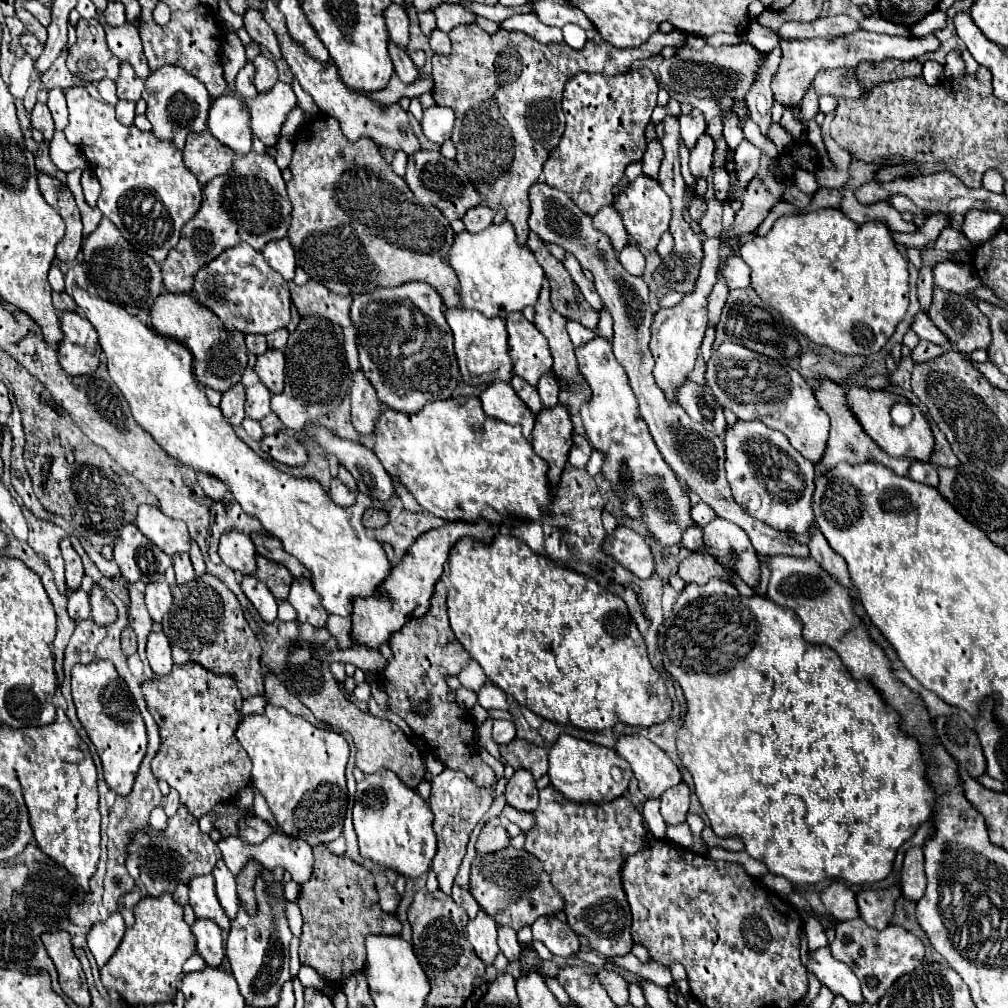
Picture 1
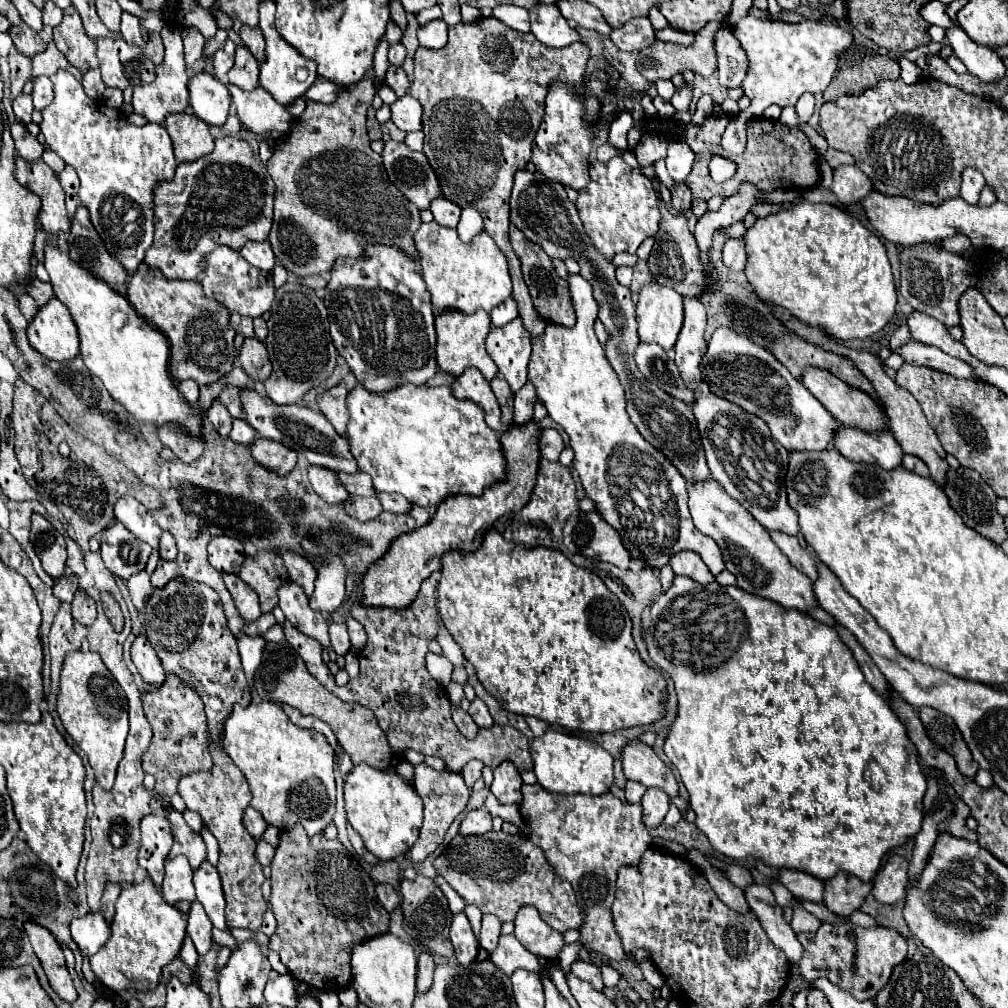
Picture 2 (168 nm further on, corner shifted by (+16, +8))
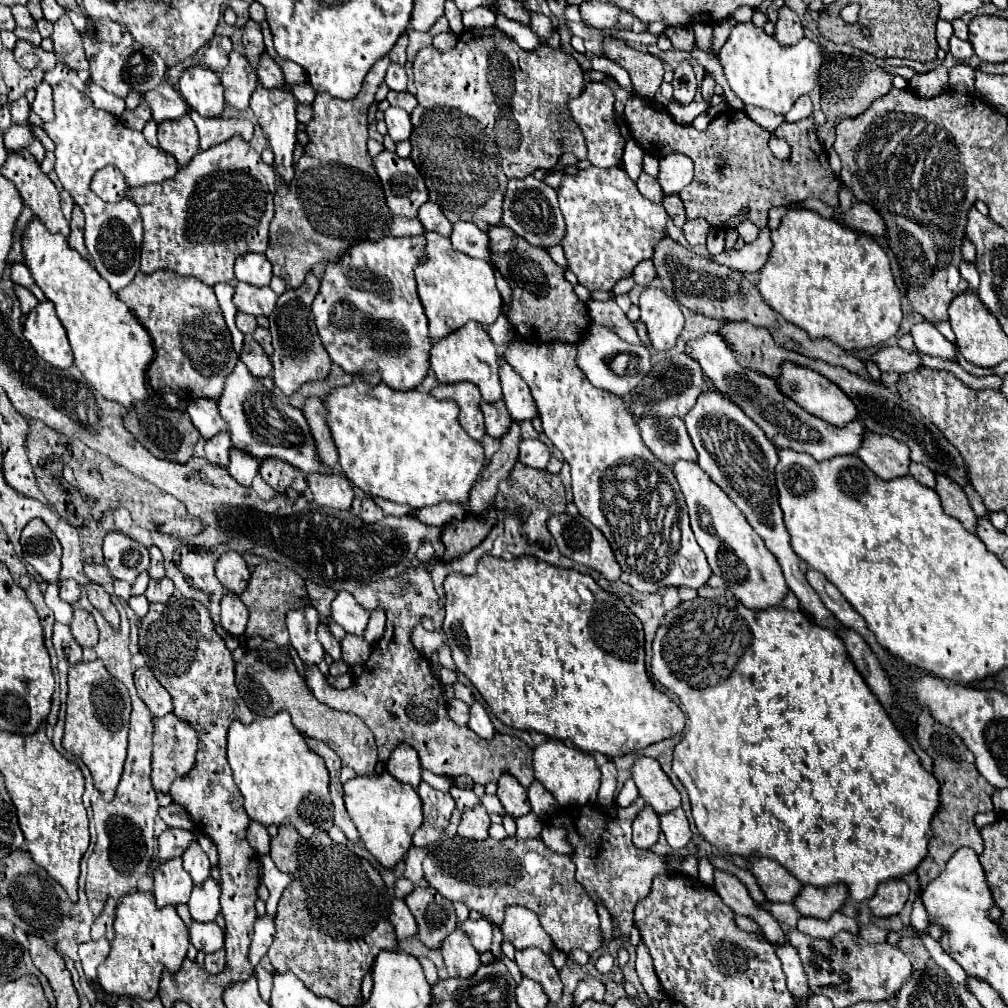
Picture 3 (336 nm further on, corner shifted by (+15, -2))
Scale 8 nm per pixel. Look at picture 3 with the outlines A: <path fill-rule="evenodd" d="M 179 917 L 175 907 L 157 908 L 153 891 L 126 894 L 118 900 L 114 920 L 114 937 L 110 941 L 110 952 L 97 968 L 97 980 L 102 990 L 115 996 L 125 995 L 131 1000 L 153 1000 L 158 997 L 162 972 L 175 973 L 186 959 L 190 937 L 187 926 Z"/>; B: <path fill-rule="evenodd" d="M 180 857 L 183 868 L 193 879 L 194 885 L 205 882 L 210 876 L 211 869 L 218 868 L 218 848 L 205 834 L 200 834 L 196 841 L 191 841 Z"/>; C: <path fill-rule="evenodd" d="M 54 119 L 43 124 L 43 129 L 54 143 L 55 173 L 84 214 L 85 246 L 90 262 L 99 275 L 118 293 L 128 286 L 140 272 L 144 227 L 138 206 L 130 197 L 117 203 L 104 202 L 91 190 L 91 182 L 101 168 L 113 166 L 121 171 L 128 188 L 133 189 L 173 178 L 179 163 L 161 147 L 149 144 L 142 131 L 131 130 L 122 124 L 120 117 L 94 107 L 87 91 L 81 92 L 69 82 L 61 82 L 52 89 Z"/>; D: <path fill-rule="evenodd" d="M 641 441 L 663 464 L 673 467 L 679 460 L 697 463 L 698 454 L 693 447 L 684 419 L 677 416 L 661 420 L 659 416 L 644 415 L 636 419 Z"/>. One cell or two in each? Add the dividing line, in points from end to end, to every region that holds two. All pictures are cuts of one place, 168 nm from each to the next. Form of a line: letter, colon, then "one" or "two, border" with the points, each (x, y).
A: one
B: two, border (196, 840), (207, 857), (211, 868)
C: one
D: one

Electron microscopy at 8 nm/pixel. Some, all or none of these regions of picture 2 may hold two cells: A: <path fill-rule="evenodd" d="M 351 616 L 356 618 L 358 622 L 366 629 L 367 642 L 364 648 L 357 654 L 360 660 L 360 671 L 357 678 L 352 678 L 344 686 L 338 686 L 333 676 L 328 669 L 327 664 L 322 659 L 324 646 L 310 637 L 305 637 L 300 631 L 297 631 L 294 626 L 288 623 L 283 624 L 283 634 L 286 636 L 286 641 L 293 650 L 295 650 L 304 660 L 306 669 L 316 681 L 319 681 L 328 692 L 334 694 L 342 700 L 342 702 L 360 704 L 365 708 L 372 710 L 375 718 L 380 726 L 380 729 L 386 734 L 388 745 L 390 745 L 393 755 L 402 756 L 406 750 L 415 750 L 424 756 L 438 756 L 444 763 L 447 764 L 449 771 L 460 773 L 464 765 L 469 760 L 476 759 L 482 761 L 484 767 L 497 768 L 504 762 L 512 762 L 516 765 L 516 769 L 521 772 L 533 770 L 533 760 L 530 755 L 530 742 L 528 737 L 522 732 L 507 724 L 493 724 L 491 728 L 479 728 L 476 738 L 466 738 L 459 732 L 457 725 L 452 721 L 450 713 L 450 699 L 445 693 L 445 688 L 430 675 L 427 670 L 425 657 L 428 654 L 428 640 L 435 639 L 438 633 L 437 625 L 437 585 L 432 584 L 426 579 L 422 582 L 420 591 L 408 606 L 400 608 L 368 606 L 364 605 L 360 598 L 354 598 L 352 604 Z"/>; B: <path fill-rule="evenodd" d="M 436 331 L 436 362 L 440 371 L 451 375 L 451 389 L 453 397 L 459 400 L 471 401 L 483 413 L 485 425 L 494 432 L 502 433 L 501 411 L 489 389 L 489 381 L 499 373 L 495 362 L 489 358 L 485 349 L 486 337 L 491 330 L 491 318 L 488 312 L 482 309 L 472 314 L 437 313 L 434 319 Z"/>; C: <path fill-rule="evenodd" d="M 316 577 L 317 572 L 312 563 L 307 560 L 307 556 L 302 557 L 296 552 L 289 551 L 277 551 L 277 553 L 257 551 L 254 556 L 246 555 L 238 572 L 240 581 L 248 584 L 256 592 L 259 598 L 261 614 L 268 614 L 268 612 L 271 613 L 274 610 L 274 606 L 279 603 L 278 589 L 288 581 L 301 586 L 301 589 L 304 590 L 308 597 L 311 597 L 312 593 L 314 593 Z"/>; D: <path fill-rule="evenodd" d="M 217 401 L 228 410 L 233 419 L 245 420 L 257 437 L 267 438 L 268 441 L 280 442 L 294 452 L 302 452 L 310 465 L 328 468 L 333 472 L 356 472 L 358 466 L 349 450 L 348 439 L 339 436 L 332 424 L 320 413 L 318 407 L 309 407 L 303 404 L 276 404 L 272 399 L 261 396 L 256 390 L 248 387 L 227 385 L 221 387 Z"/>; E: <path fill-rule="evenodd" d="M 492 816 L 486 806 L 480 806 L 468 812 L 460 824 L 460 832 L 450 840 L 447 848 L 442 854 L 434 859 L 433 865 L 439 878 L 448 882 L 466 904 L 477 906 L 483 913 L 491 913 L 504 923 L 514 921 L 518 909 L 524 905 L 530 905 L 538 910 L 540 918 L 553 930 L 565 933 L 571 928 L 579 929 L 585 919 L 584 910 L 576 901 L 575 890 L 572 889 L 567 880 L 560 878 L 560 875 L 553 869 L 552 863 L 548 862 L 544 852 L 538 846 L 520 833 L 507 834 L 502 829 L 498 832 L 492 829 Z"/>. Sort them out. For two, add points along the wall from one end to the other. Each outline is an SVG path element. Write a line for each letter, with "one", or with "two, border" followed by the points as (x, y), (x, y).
A: one
B: two, border (453, 378), (467, 367), (473, 366), (488, 381)
C: two, border (277, 552), (283, 559), (289, 580)
D: two, border (239, 387), (239, 402), (244, 414), (243, 417)
E: two, border (492, 830), (490, 829), (479, 834), (462, 835), (459, 833)

